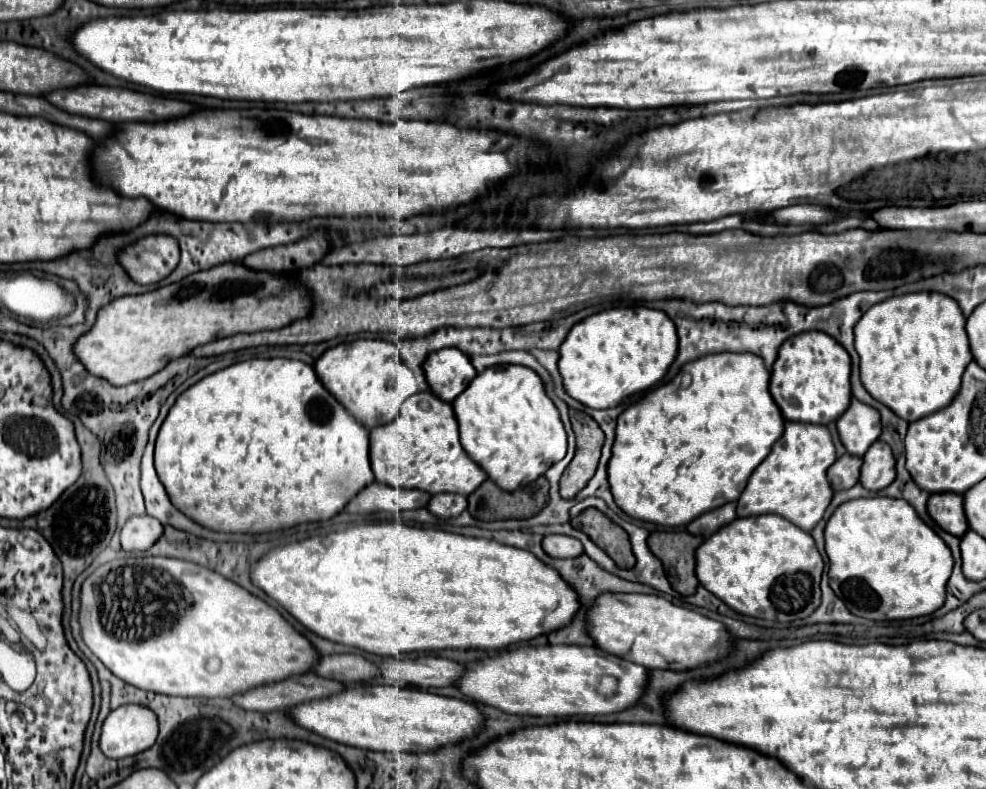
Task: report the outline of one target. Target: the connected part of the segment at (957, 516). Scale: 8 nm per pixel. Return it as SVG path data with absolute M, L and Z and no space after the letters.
M954 492L932 494L928 500L928 514L932 520L946 532L954 536L962 536L968 532L968 520L962 508L962 496L954 496Z

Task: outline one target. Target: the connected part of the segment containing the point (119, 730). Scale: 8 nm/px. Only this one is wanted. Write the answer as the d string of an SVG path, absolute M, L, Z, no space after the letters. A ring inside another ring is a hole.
M124 704L108 714L102 726L100 750L108 758L126 758L144 752L158 738L156 714L140 704Z

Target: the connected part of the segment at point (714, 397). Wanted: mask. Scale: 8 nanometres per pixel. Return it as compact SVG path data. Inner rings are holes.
M752 352L710 354L710 356L702 356L698 360L692 360L692 362L684 364L680 368L680 372L670 382L654 388L640 402L636 402L634 406L626 408L622 412L622 416L618 416L616 440L614 440L614 446L612 446L612 458L608 462L608 482L610 482L612 496L614 496L616 504L630 518L636 518L636 520L646 520L646 522L654 522L654 524L662 524L662 526L684 526L690 520L698 518L702 512L708 512L708 510L714 510L714 508L718 508L718 506L722 506L726 502L738 500L738 496L742 494L750 474L754 472L754 468L770 454L772 444L784 432L784 418L782 418L782 412L780 412L778 404L774 402L774 398L768 392L768 380L770 380L770 374L768 374L766 366L762 364L762 358L754 356Z

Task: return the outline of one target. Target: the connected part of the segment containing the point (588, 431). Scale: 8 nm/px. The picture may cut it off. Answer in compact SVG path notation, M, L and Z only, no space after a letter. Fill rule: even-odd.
M570 410L570 422L576 434L576 456L560 480L560 494L564 498L574 498L594 476L604 444L604 432L588 414Z

